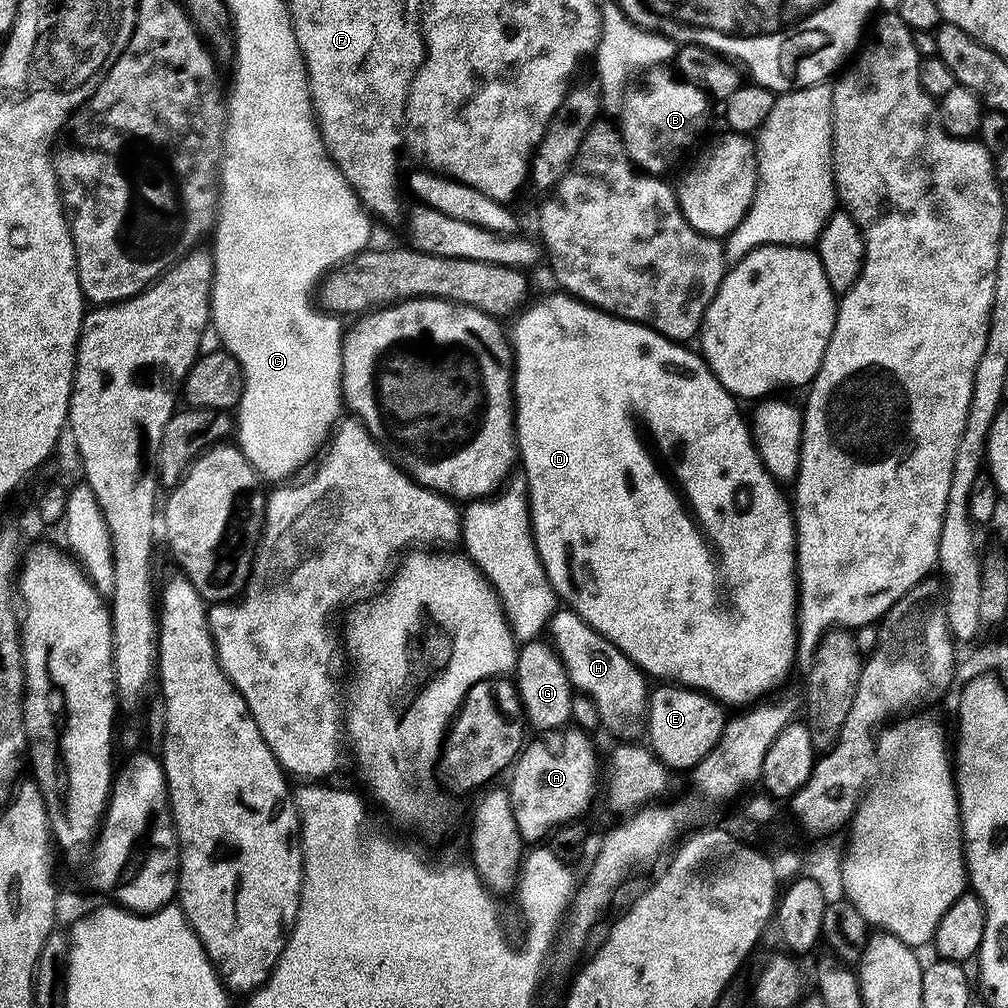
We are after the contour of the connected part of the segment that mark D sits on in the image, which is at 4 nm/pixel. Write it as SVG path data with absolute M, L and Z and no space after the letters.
M556 290L553 296L540 300L537 304L529 303L511 321L510 352L514 357L514 375L512 377L512 395L514 397L514 435L516 437L516 451L519 463L524 463L523 479L528 486L528 515L532 523L532 541L540 555L542 566L552 583L552 589L557 597L564 600L569 609L577 612L591 628L595 628L601 636L612 641L637 668L643 670L649 677L660 676L661 681L675 682L686 688L695 688L698 692L706 692L713 700L720 701L721 705L744 704L751 706L761 698L767 697L776 684L780 684L788 676L792 668L792 659L798 656L798 638L795 627L795 612L798 607L798 585L796 582L796 522L792 514L792 505L789 497L780 493L777 481L768 473L753 443L753 436L746 420L740 417L741 405L737 397L727 392L718 382L715 374L708 369L703 355L699 351L691 352L688 346L675 340L667 340L662 334L644 324L635 324L632 320L621 320L618 316L611 316L608 312L601 312L599 308L584 303L582 300L569 296L563 291Z

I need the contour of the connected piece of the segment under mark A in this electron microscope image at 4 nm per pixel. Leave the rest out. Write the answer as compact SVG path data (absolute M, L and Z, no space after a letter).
M572 726L560 738L560 749L557 752L552 752L548 744L525 743L510 768L512 781L507 781L506 784L508 797L514 810L518 834L525 842L543 841L553 828L579 821L580 815L591 806L592 799L595 796L597 799L598 776L596 780L596 748L592 745L593 737Z

